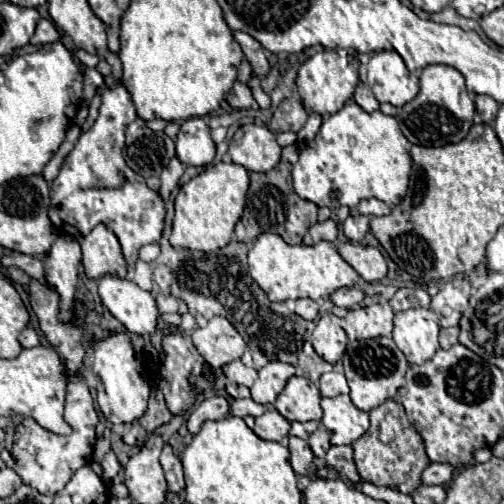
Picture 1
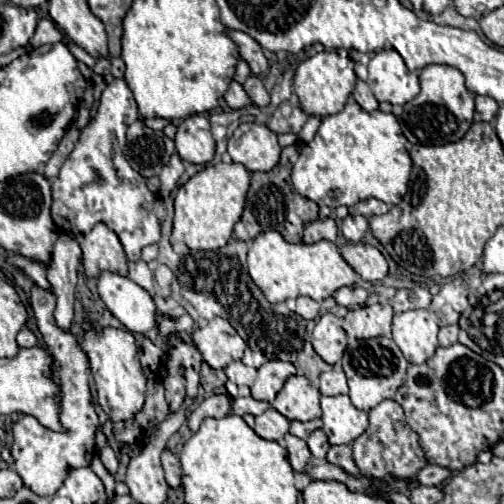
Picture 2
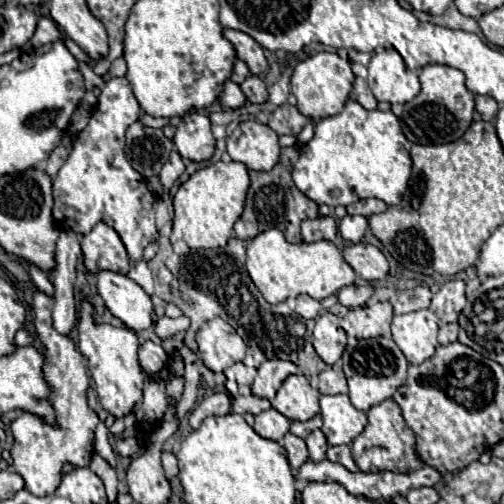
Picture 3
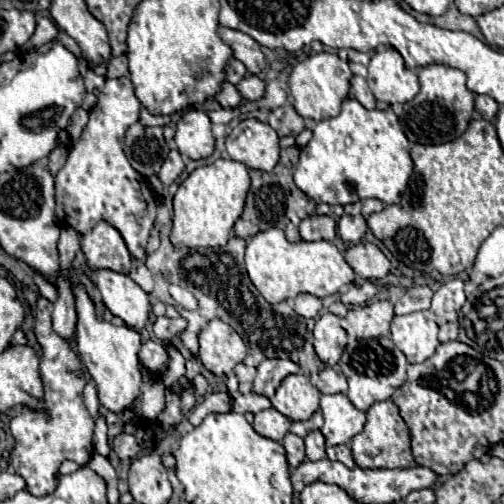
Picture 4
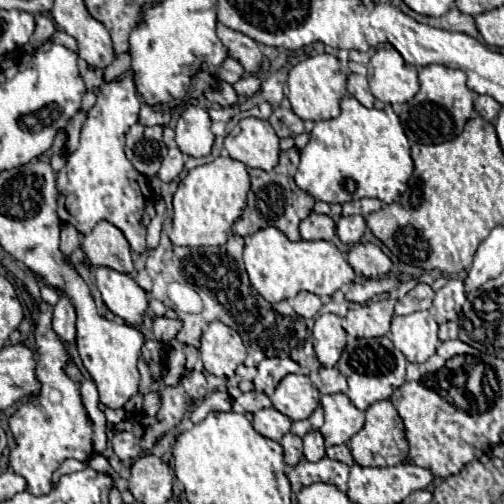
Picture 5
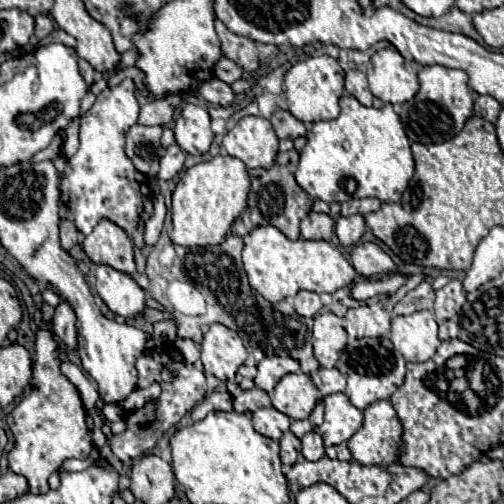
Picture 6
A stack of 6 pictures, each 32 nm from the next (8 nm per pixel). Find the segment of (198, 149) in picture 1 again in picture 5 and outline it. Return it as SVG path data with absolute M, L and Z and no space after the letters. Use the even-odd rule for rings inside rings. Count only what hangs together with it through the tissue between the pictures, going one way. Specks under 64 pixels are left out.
M186 104L176 122L176 144L182 154L200 158L208 156L214 146L214 134L210 130L210 116L204 108Z

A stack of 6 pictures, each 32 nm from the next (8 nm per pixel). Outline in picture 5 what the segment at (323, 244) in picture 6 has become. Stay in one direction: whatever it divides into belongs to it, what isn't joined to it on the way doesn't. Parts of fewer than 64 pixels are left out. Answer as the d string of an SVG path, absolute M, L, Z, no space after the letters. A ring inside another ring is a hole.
M264 228L248 236L243 260L252 286L270 304L294 298L302 290L312 292L316 296L330 296L344 284L350 284L356 276L346 258L332 242L326 240L290 242L278 228Z

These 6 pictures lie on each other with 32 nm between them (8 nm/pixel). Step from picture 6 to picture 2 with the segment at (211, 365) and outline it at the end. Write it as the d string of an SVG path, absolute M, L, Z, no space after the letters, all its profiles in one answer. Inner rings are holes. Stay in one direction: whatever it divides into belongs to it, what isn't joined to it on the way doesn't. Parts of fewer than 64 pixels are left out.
M212 318L206 326L196 328L192 332L192 340L204 362L214 370L226 368L230 362L240 360L246 350L246 342L224 318Z

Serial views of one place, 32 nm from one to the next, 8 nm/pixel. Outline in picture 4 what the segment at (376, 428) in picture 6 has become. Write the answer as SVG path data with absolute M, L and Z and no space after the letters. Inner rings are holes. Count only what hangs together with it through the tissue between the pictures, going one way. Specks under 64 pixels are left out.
M392 400L376 402L366 412L366 426L364 430L352 438L350 450L354 456L354 462L364 470L376 470L376 468L414 468L418 466L412 456L412 438L408 432L408 426L404 424L400 410Z

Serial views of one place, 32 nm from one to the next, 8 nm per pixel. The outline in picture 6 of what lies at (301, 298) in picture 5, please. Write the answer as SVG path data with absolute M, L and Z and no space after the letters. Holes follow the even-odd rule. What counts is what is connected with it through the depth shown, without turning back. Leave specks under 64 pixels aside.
M302 290L296 294L294 298L294 308L300 316L304 318L314 318L320 310L322 310L322 302L320 302L320 296L314 294L314 292L308 292L308 290Z

